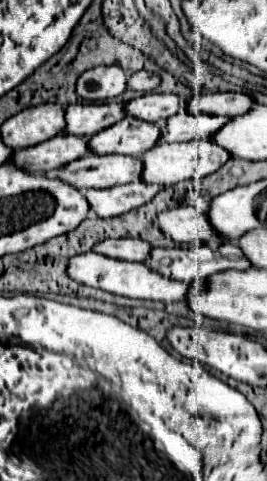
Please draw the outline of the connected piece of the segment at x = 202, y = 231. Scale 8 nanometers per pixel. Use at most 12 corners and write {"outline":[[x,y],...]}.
{"outline":[[193,206],[163,210],[155,226],[173,242],[223,242]]}

